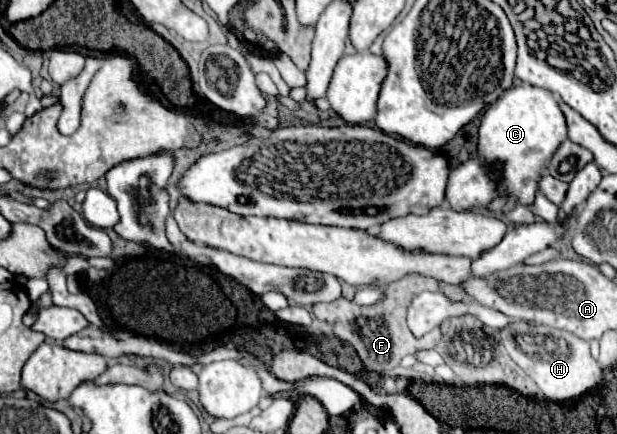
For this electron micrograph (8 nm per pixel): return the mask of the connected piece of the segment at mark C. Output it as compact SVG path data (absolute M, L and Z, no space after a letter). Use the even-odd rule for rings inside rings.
M514 85L484 111L478 129L478 155L496 177L500 195L520 205L532 205L538 191L538 179L564 139L566 121L554 95L534 85ZM496 163L500 171L494 169Z

